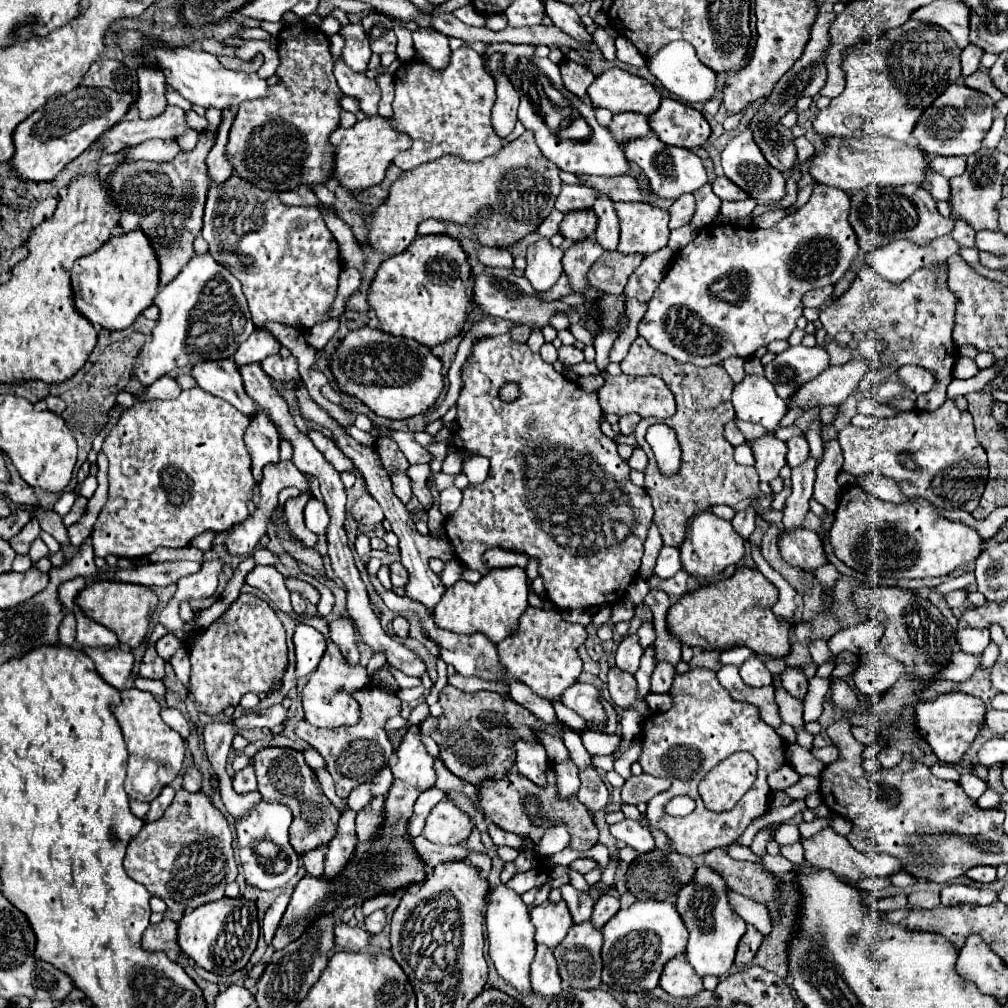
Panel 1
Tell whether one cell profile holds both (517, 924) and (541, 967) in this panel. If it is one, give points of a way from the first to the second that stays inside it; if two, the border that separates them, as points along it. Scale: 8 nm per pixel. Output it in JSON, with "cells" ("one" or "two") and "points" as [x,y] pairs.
{"cells":"two","points":[[535,993],[531,981],[530,966],[534,961],[537,945]]}

